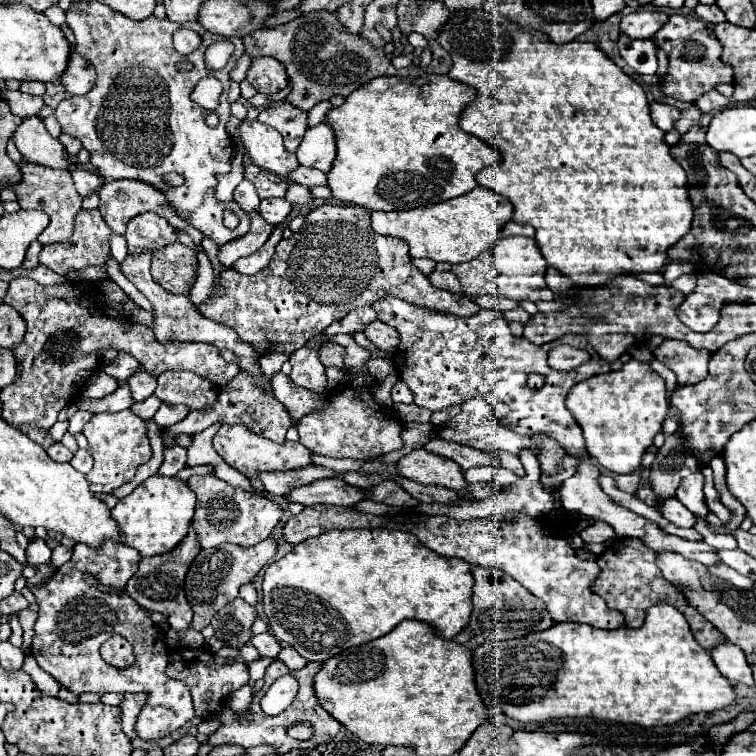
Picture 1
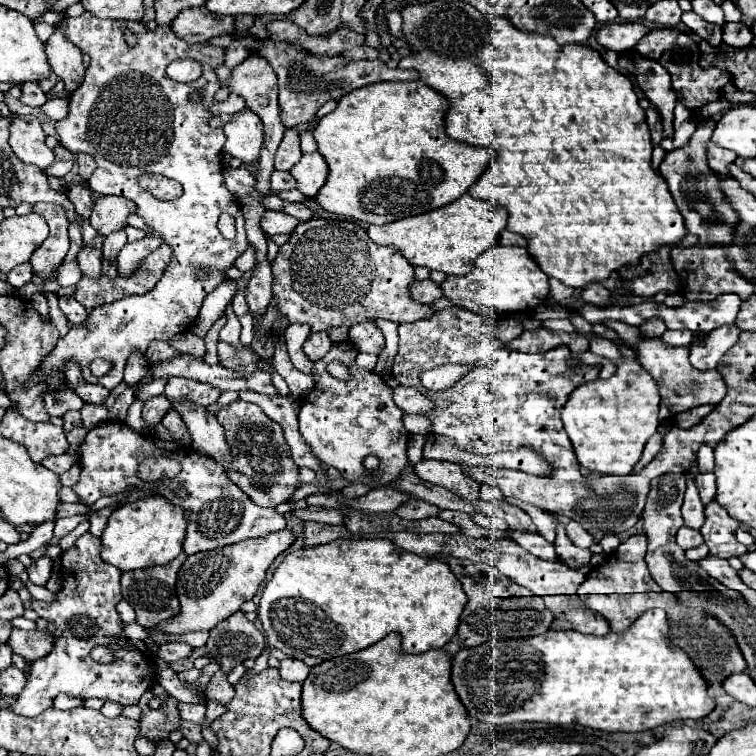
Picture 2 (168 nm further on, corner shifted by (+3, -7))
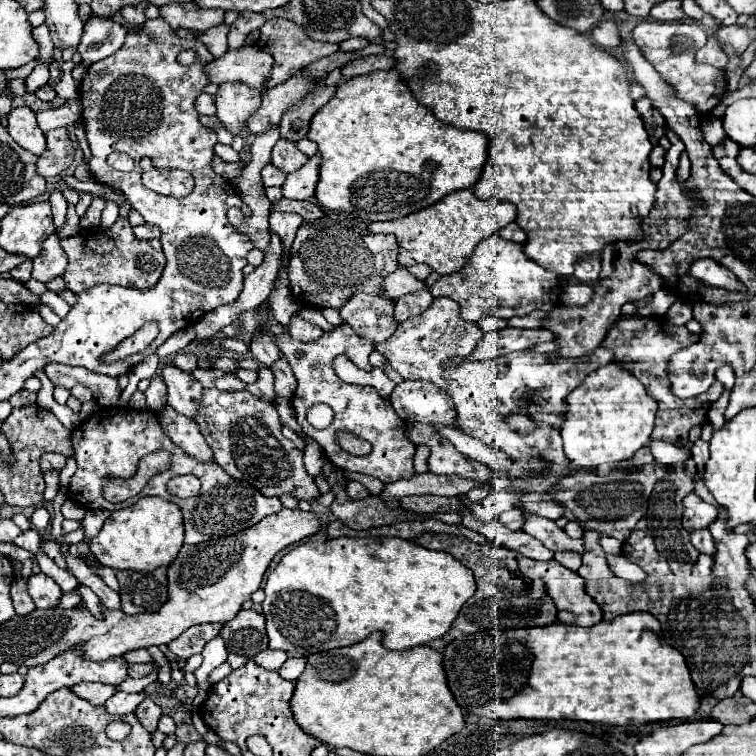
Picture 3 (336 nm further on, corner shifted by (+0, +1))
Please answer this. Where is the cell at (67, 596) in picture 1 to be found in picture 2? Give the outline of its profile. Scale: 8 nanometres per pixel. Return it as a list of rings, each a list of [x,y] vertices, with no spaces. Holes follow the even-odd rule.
[[[89,532],[83,534],[75,542],[73,548],[69,548],[69,550],[65,550],[61,554],[61,572],[63,572],[65,582],[63,582],[63,588],[57,592],[57,600],[49,602],[49,604],[39,602],[39,600],[31,602],[33,610],[39,616],[47,618],[49,630],[55,634],[55,650],[53,650],[53,654],[49,654],[49,658],[41,658],[41,662],[31,664],[31,672],[27,676],[27,684],[25,684],[23,692],[9,706],[15,714],[19,714],[19,716],[39,716],[43,710],[53,706],[55,696],[61,694],[61,692],[65,692],[69,696],[81,696],[81,698],[105,698],[105,700],[113,700],[113,702],[119,702],[123,706],[129,706],[129,704],[137,704],[139,698],[155,682],[155,674],[149,668],[151,658],[147,654],[143,654],[141,650],[125,650],[125,648],[117,646],[115,640],[113,640],[115,634],[121,634],[121,618],[119,618],[119,614],[115,610],[115,604],[123,598],[121,590],[119,590],[121,570],[101,562],[99,554],[101,554],[101,540],[93,538]],[[95,646],[105,646],[105,648],[111,646],[109,650],[113,650],[115,660],[111,664],[93,662],[89,652]]]

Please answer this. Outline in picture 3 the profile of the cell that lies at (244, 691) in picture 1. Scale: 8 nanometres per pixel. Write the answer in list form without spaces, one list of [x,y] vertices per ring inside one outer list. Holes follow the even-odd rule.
[[[342,536],[334,540],[304,542],[284,554],[266,580],[262,612],[266,616],[268,648],[284,650],[290,656],[310,656],[312,652],[352,646],[356,640],[360,642],[372,632],[384,632],[384,646],[388,650],[408,650],[442,638],[474,590],[474,576],[464,564],[446,552],[428,550],[414,540],[392,536]]]

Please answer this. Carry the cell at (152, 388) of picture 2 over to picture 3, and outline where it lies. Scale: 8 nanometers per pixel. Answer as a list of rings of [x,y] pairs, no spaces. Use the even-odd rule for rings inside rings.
[[[176,354],[172,364],[184,372],[192,372],[198,364],[196,364],[196,356],[194,354]]]

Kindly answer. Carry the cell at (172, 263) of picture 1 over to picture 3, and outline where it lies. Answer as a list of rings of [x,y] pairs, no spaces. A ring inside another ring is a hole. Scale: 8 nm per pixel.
[[[118,218],[112,228],[106,228],[106,230],[90,228],[78,236],[60,240],[60,246],[68,254],[68,268],[62,276],[66,282],[66,288],[78,294],[100,282],[128,286],[128,288],[154,286],[160,280],[160,274],[166,264],[166,258],[162,254],[162,244],[160,240],[150,240],[150,242],[144,242],[138,238],[130,240],[128,226],[130,226],[128,220]]]

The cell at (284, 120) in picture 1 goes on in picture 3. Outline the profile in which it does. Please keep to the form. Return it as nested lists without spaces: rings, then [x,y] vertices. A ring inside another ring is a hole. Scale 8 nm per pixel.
[[[280,138],[276,142],[276,146],[272,148],[272,164],[278,166],[280,170],[284,170],[286,174],[298,170],[302,164],[306,164],[306,160],[308,160],[308,156],[298,150],[296,142],[284,142]]]

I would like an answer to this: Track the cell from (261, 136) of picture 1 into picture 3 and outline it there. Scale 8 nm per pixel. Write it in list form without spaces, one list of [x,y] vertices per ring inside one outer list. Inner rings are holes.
[[[234,82],[234,84],[222,84],[218,94],[216,94],[216,108],[218,108],[218,118],[224,124],[224,128],[232,136],[240,138],[250,138],[248,130],[248,118],[260,110],[262,94],[246,84]]]

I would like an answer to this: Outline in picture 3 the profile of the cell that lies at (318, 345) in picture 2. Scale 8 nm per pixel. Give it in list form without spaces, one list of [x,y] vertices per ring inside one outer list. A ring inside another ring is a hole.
[[[294,314],[292,322],[290,322],[290,334],[292,334],[292,338],[302,340],[302,342],[314,342],[316,338],[324,336],[324,330],[318,326],[312,326],[310,322],[306,322],[298,314]]]

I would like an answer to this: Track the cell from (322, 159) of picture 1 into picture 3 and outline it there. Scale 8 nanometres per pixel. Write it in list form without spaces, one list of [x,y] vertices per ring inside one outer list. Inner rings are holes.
[[[314,154],[308,158],[308,162],[288,174],[286,182],[282,184],[282,190],[284,190],[284,198],[292,198],[292,200],[308,200],[312,194],[314,194],[314,188],[316,188],[316,182],[318,182],[318,174],[320,174],[320,154]]]

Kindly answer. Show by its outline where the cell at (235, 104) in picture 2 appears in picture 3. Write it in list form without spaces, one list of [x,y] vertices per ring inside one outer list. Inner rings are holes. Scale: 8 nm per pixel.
[[[200,94],[200,98],[196,100],[196,110],[198,110],[200,114],[216,114],[214,96],[212,96],[212,94]]]

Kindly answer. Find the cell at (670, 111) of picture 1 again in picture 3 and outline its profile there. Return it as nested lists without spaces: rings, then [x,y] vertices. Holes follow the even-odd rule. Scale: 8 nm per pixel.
[[[640,98],[634,104],[636,104],[636,110],[640,112],[640,116],[644,120],[650,142],[656,146],[658,140],[664,136],[664,116],[660,114],[660,110],[656,110],[652,106],[652,102],[648,102],[648,98]]]

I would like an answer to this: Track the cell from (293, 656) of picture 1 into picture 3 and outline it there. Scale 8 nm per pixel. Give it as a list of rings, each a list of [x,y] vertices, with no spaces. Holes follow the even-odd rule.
[[[294,656],[294,658],[288,658],[278,672],[286,680],[298,680],[298,676],[304,672],[304,668],[306,668],[306,658],[304,656]]]

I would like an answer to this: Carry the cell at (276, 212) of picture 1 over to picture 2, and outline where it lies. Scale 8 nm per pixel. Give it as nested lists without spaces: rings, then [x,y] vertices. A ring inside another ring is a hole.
[[[265,212],[265,218],[261,218],[261,228],[265,230],[265,234],[273,236],[273,234],[291,234],[297,228],[299,220],[287,214],[277,214],[277,212]]]

